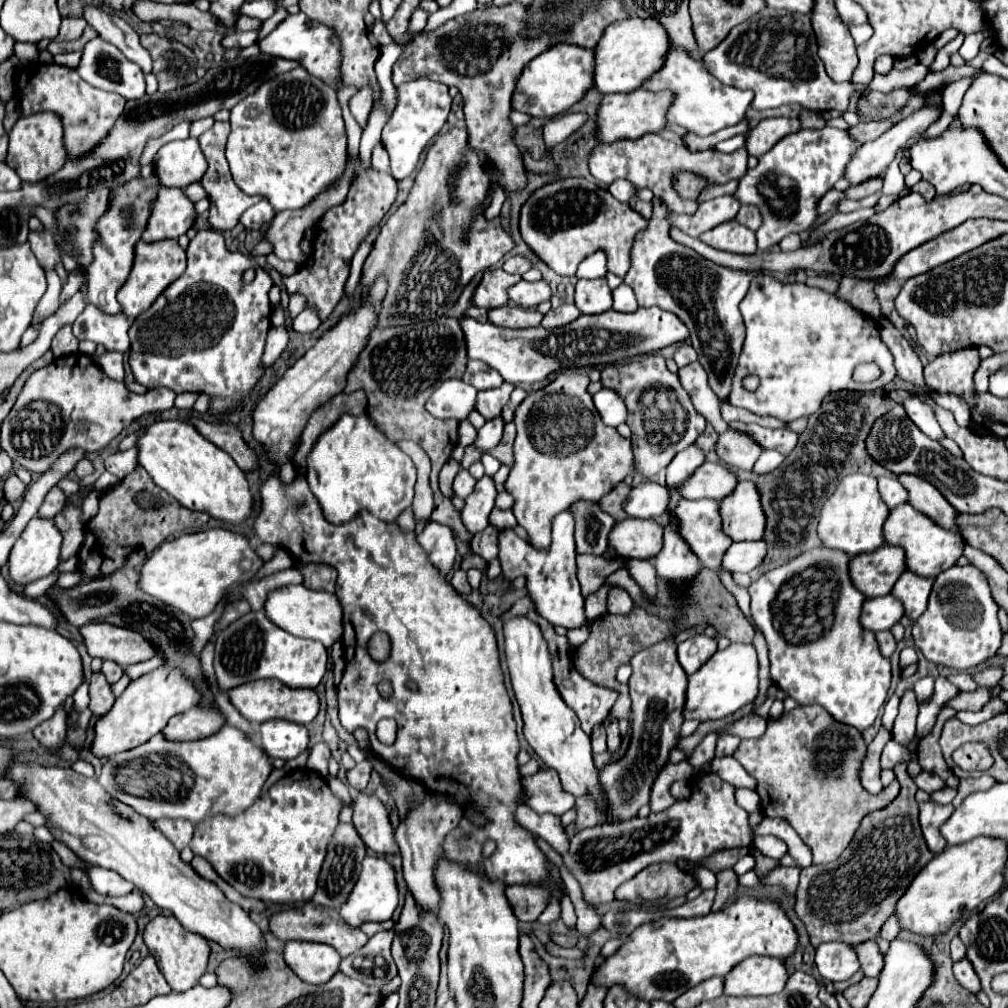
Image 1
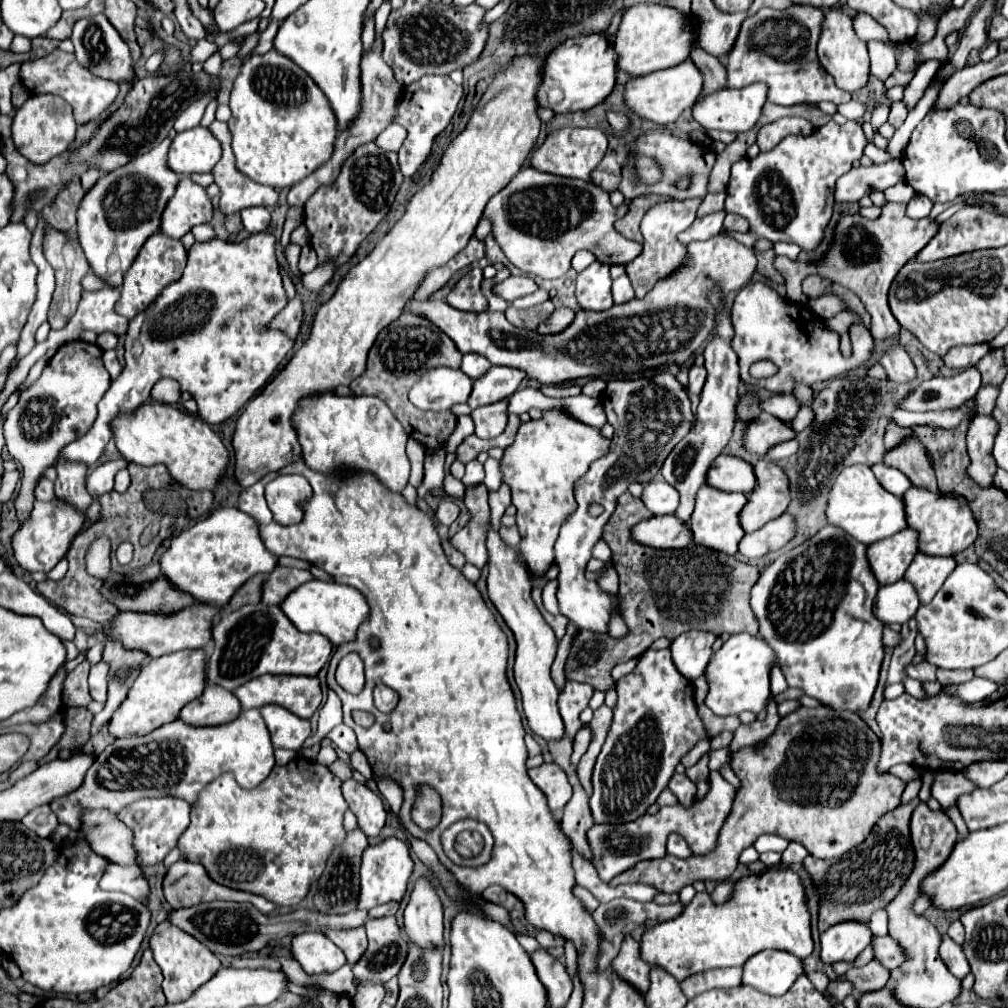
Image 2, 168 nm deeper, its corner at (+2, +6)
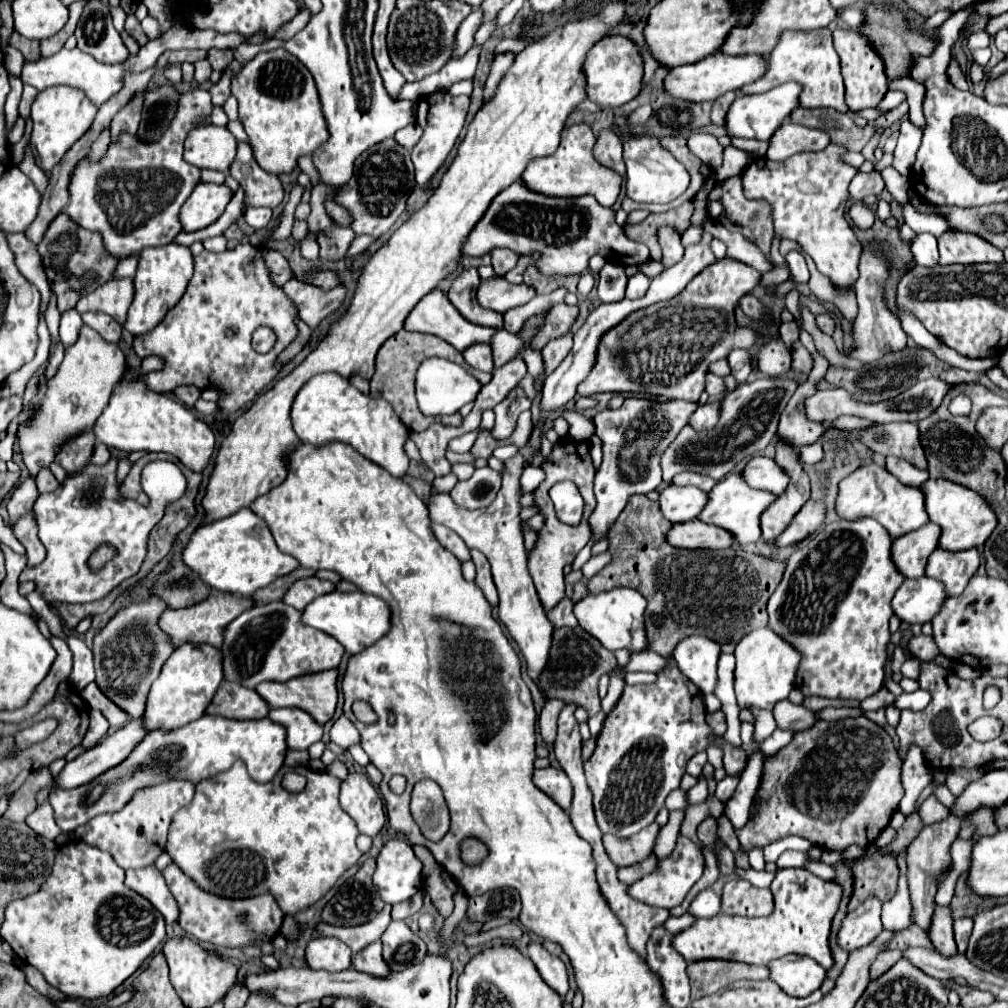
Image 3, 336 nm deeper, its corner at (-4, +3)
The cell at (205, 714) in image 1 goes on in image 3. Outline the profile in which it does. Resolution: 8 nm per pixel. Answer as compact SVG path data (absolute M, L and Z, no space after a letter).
M223 682L211 706L207 708L207 714L249 720L249 718L265 718L269 710L271 706L255 690L245 690L245 686L237 686L233 682Z

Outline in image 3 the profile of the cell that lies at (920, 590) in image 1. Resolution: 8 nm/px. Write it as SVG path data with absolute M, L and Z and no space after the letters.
M937 548L929 556L925 574L935 580L941 580L949 596L957 596L965 590L969 578L977 572L979 566L981 566L981 554L977 548L959 550L959 552Z

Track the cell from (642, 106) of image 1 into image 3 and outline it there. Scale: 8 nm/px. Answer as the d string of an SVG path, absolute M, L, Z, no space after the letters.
M717 52L717 54L705 56L695 64L673 68L665 78L665 90L675 98L685 98L691 102L713 102L729 90L739 90L745 84L753 84L757 78L763 78L767 64L769 62L765 62L765 56L761 54L729 56L729 54Z

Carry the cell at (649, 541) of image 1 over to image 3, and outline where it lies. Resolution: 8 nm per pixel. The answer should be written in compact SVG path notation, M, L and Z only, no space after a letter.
M689 520L681 524L673 524L673 528L667 534L667 540L677 548L705 548L705 550L723 550L737 540L729 530L721 530L719 526L705 524L701 520Z

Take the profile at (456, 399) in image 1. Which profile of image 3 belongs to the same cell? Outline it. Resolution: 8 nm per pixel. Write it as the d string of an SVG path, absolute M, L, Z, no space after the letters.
M427 358L421 362L417 370L417 402L423 414L437 416L437 414L455 414L467 402L473 402L481 384L473 374L469 374L459 364L453 364L445 358Z

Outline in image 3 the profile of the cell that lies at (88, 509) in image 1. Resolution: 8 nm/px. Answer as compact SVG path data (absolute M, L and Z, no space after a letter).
M97 443L94 447L91 461L94 464L103 465L106 464L111 457L109 448L103 443Z

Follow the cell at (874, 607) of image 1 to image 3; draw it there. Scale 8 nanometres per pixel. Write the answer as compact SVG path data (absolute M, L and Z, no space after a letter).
M935 578L905 580L893 598L893 612L907 624L925 624L941 610L945 598L945 586Z

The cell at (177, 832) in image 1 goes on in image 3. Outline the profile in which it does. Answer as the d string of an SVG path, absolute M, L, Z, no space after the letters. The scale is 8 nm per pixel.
M181 780L163 782L161 786L137 790L137 794L133 794L125 810L113 814L99 814L97 818L89 820L85 826L79 826L75 830L75 836L77 840L83 840L91 846L109 852L115 858L115 862L125 870L149 866L165 850L167 832L175 812L187 806L191 800L193 800L193 784Z

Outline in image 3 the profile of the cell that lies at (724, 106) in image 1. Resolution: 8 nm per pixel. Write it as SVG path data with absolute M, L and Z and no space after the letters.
M787 82L781 86L775 86L773 90L765 94L753 94L753 96L737 96L735 102L729 108L727 114L727 134L729 136L741 136L741 138L755 138L769 142L773 132L789 118L789 114L799 106L799 94L801 84Z

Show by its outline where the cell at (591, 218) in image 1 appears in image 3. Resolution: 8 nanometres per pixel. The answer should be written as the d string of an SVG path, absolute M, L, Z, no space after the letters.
M521 182L501 190L489 204L481 222L473 228L463 246L463 256L483 256L493 248L511 248L525 256L541 252L539 272L547 276L571 276L589 268L589 258L601 254L607 262L631 266L649 260L649 248L625 236L625 230L615 222L615 210L601 206L593 196L581 198L547 198L543 194L525 190Z

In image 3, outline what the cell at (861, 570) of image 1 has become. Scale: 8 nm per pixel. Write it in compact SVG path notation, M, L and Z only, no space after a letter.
M927 522L919 530L913 530L893 540L893 562L905 578L921 578L925 574L927 558L937 548L941 526Z

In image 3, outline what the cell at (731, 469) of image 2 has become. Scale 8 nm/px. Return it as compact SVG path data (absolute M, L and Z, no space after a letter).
M767 456L751 458L743 468L743 476L751 488L769 490L773 494L783 494L789 484L789 474Z

